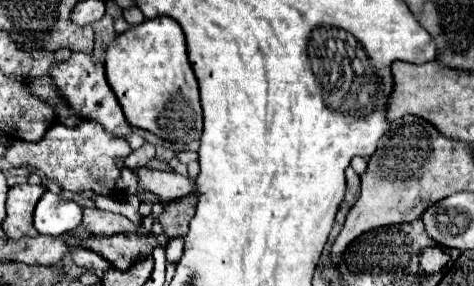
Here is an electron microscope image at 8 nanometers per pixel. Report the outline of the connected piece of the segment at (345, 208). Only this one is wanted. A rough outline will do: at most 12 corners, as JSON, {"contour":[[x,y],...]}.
{"contour":[[352,167],[346,169],[346,197],[336,213],[336,221],[344,223],[360,193],[360,177]]}

